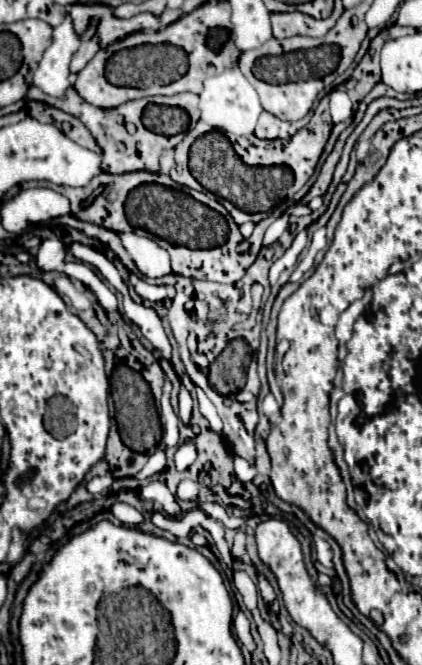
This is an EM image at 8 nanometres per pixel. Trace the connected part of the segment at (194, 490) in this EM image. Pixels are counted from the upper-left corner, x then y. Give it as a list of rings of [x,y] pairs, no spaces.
[[[182,481],[180,485],[178,485],[178,493],[176,493],[180,499],[184,499],[184,501],[194,501],[196,505],[200,505],[202,501],[198,499],[198,483],[194,483],[194,481]]]

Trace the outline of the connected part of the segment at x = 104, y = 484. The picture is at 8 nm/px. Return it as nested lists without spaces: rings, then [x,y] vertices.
[[[111,476],[96,477],[89,482],[84,482],[86,490],[93,494],[108,494],[111,491],[111,486],[115,479]]]

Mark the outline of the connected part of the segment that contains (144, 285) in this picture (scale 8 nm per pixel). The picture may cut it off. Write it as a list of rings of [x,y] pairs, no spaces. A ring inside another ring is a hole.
[[[133,273],[130,274],[130,282],[140,297],[151,302],[159,302],[165,299],[172,300],[176,294],[172,286],[149,284]]]

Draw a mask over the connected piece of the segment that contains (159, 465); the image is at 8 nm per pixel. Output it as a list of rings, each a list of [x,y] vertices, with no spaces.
[[[157,450],[152,454],[141,471],[157,471],[161,472],[166,466],[166,455],[163,451]]]

